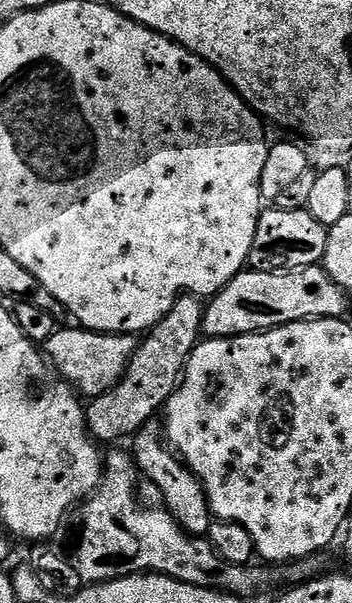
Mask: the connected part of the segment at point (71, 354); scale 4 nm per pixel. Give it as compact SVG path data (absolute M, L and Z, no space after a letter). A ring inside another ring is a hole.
M70 324L67 330L66 327L58 329L44 343L44 354L52 363L53 369L83 399L93 400L104 396L121 381L139 345L139 339L133 334L99 334L96 330Z

